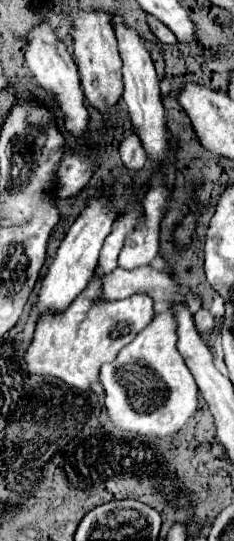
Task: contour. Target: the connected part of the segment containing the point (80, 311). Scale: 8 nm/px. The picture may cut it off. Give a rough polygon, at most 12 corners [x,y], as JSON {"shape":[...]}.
{"shape":[[95,274],[45,314],[27,370],[81,392],[153,320],[153,300],[99,300]]}

